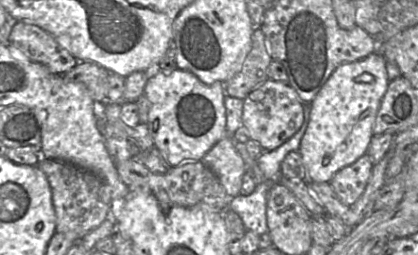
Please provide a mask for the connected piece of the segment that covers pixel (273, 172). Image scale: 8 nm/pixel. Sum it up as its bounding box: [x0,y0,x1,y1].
[256,104,310,181]

